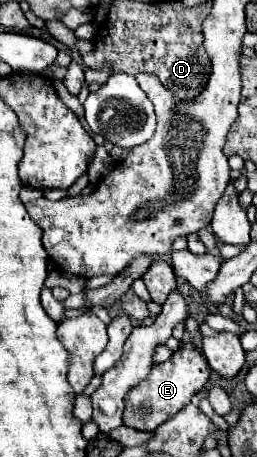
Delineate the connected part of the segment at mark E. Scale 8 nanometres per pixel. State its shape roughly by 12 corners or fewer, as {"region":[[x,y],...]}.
{"region":[[191,343],[127,393],[123,425],[157,429],[205,387]]}

